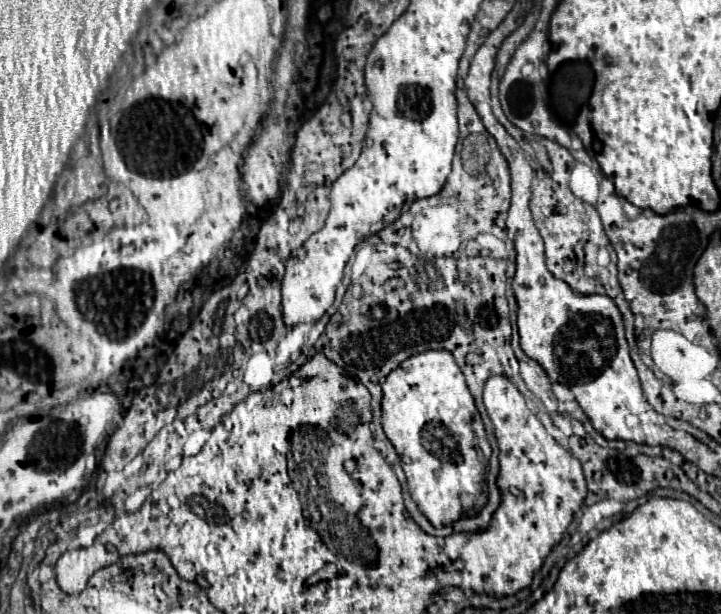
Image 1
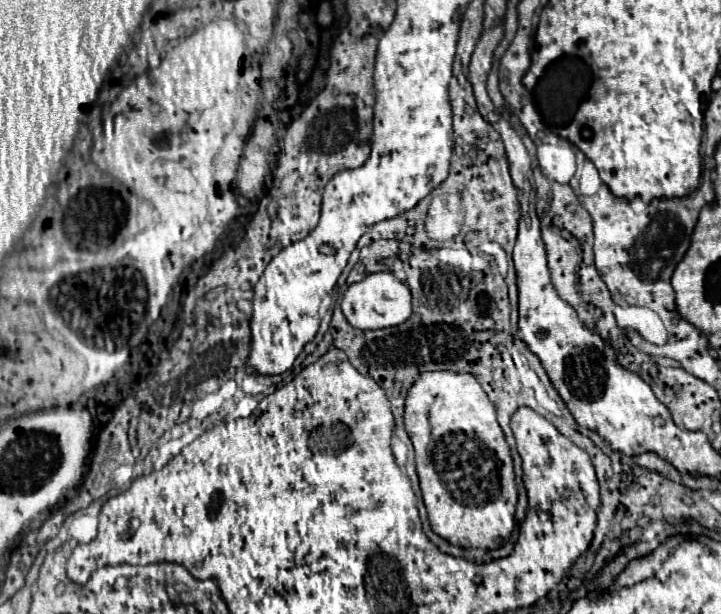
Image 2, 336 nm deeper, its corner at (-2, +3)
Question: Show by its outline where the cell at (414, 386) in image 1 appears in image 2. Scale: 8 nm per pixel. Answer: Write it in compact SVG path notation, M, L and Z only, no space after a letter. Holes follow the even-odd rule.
M422 372L406 394L404 426L414 444L416 472L432 530L450 544L462 548L488 550L502 546L514 528L518 490L514 482L510 448L496 422L496 408L478 380L468 372Z

